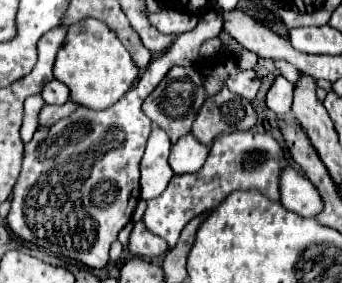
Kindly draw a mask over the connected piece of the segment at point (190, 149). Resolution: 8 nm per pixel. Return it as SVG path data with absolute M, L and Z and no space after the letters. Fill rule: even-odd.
M185 134L183 138L179 138L179 142L173 144L169 164L175 174L197 172L205 164L207 152L209 152L209 148L199 144L193 134Z

